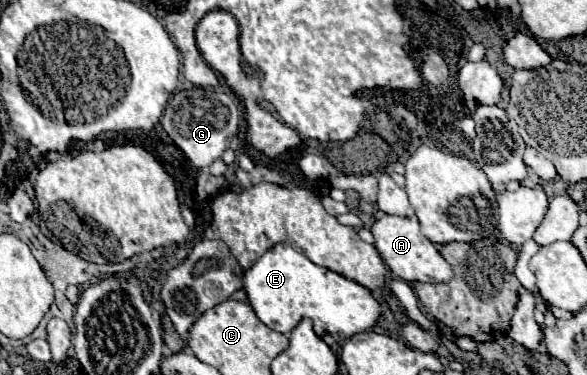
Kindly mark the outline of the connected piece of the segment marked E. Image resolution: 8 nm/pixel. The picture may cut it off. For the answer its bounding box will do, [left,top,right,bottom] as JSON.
[243,243,381,339]

